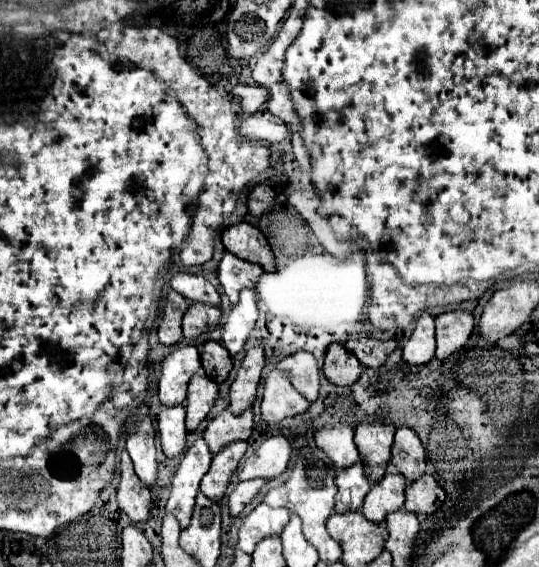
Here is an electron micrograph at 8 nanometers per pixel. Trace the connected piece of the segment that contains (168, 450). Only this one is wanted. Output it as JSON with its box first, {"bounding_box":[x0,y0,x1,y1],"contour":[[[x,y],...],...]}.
{"bounding_box":[159,407,187,457],"contour":[[[163,407],[159,417],[159,439],[163,453],[167,457],[177,457],[185,449],[187,429],[185,429],[185,407]]]}

